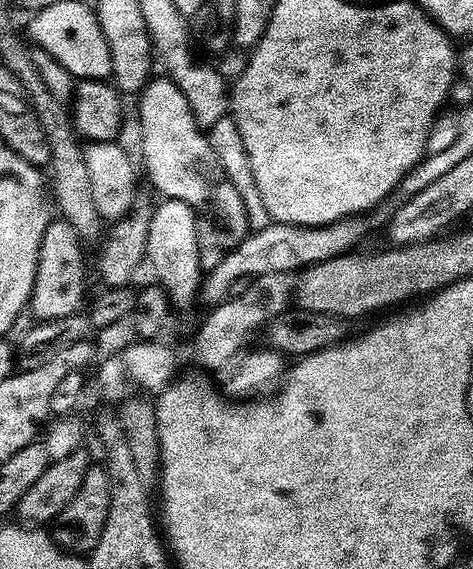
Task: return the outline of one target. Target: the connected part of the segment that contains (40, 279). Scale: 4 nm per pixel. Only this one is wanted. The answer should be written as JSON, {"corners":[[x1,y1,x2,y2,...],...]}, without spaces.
{"corners":[[53,218,46,226,46,234,42,234,42,246,38,250,38,266,30,301,30,312,37,316,37,321,62,319,81,311,80,303,84,300,84,252,80,247,80,235,76,233,74,226,70,226,70,222,63,218]]}

